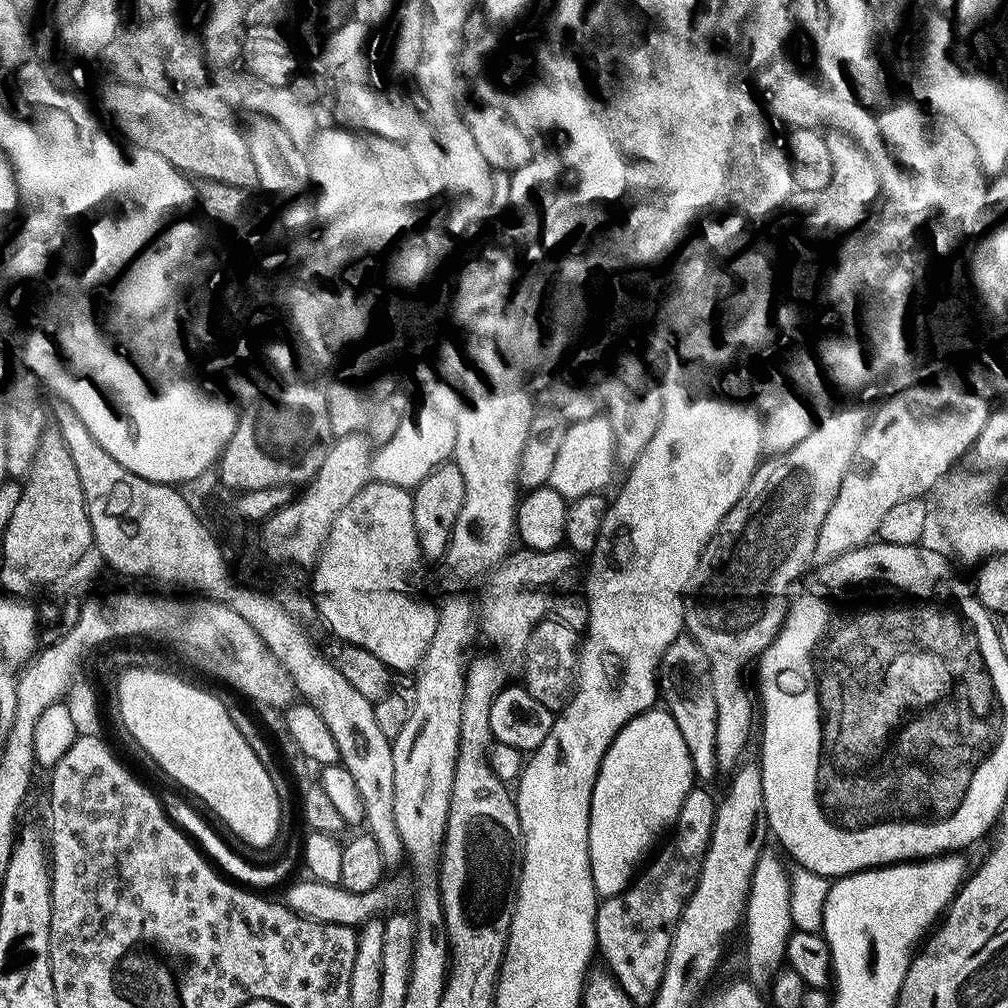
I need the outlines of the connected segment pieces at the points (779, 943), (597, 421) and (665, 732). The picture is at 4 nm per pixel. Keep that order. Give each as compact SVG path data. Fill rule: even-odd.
M765 850L760 853L754 866L754 874L748 891L748 903L742 921L748 927L748 972L751 983L767 985L784 960L784 948L794 929L790 918L789 869L780 861L779 851Z
M606 415L576 420L568 426L566 435L562 438L561 449L558 450L557 459L550 470L548 484L565 500L584 497L590 492L604 490L615 464L614 436Z
M653 706L639 712L622 725L612 739L600 766L592 790L592 805L588 819L588 857L594 878L597 897L617 896L624 891L637 875L636 863L652 848L660 835L667 833L676 823L678 810L686 800L686 794L694 787L692 763L682 742L682 734L674 718L663 707Z

